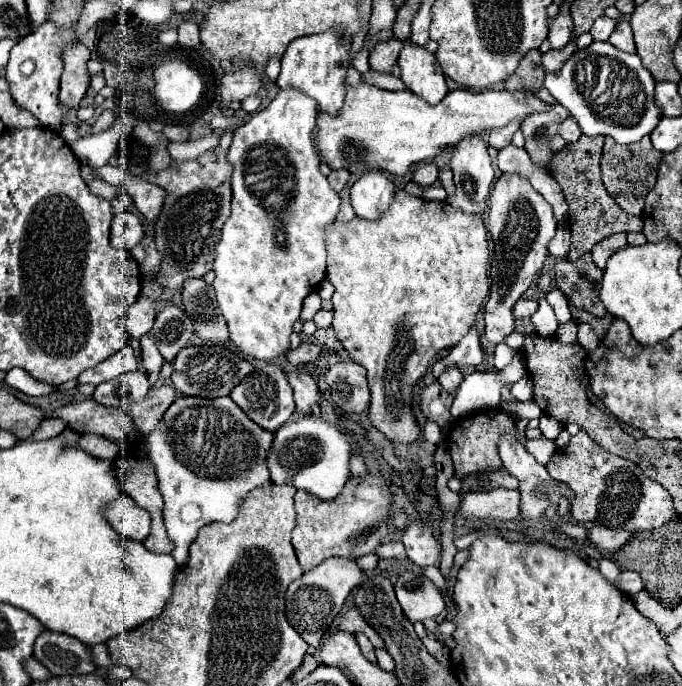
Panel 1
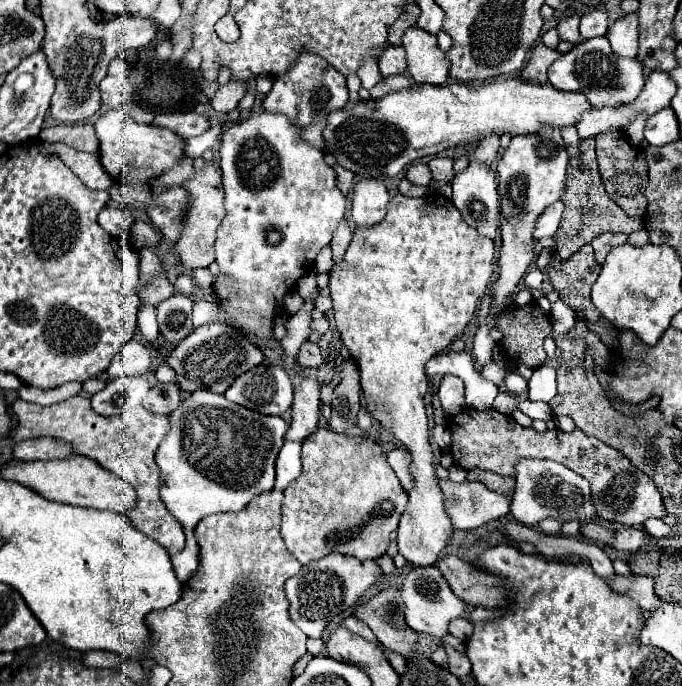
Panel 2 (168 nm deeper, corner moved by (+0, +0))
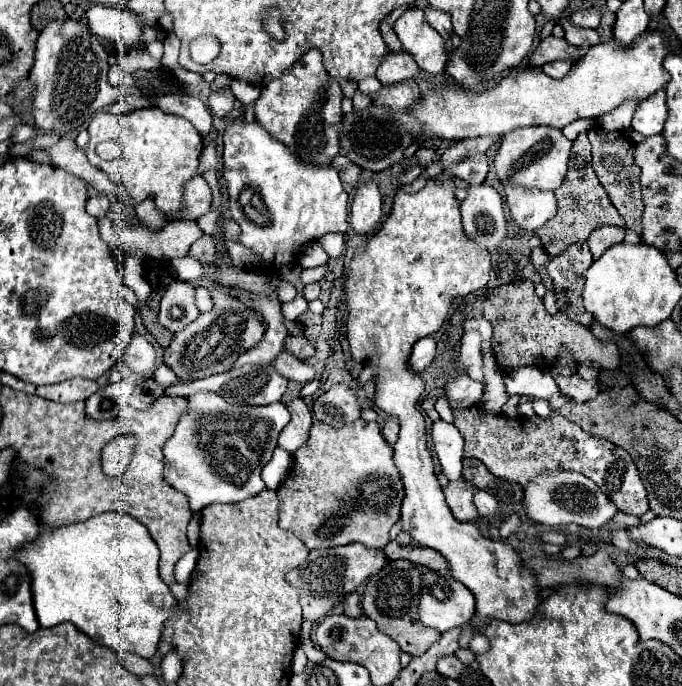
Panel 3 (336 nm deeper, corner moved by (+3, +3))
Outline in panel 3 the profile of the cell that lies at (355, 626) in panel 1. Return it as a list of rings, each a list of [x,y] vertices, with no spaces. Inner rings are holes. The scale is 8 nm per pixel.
[[[392,560],[384,570],[380,570],[376,576],[370,578],[370,582],[364,588],[364,598],[362,598],[362,612],[370,616],[380,632],[388,634],[394,638],[404,652],[410,656],[422,656],[438,638],[440,632],[426,628],[420,622],[418,614],[418,602],[420,602],[420,588],[422,588],[422,576],[424,572],[420,570],[418,564],[410,560]]]

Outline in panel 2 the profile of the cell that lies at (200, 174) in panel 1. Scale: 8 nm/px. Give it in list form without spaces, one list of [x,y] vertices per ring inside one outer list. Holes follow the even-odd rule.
[[[213,159],[205,161],[205,167],[195,169],[193,179],[183,183],[183,189],[187,189],[187,195],[189,195],[189,201],[187,201],[189,209],[183,215],[181,237],[179,237],[175,247],[177,247],[177,253],[181,257],[183,267],[191,267],[191,271],[195,271],[199,267],[209,267],[215,261],[215,251],[213,251],[215,233],[217,233],[217,227],[221,225],[221,221],[225,217],[219,165]]]

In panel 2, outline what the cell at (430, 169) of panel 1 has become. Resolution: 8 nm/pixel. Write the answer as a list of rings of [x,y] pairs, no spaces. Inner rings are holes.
[[[415,163],[415,165],[411,165],[407,169],[407,179],[411,183],[415,183],[415,185],[427,187],[431,183],[431,171],[429,171],[429,167],[425,163]]]

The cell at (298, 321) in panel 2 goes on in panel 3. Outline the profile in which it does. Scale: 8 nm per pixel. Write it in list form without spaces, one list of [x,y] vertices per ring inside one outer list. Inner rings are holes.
[[[286,350],[276,358],[274,368],[278,370],[278,374],[282,374],[288,380],[296,380],[300,384],[306,384],[310,380],[315,379],[315,370],[305,361],[294,358],[292,354],[288,354]],[[310,368],[310,370],[308,370]]]

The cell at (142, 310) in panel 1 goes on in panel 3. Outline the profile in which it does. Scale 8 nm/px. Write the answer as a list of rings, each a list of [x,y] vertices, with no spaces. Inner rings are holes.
[[[196,174],[184,186],[184,214],[180,220],[198,220],[212,206],[212,188],[202,174]]]

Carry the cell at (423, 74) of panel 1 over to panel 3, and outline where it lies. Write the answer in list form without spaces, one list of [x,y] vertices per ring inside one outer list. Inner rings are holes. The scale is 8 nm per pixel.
[[[408,8],[394,24],[394,32],[398,34],[404,50],[412,54],[416,64],[430,72],[442,74],[446,68],[446,52],[442,36],[426,22],[422,8]]]

